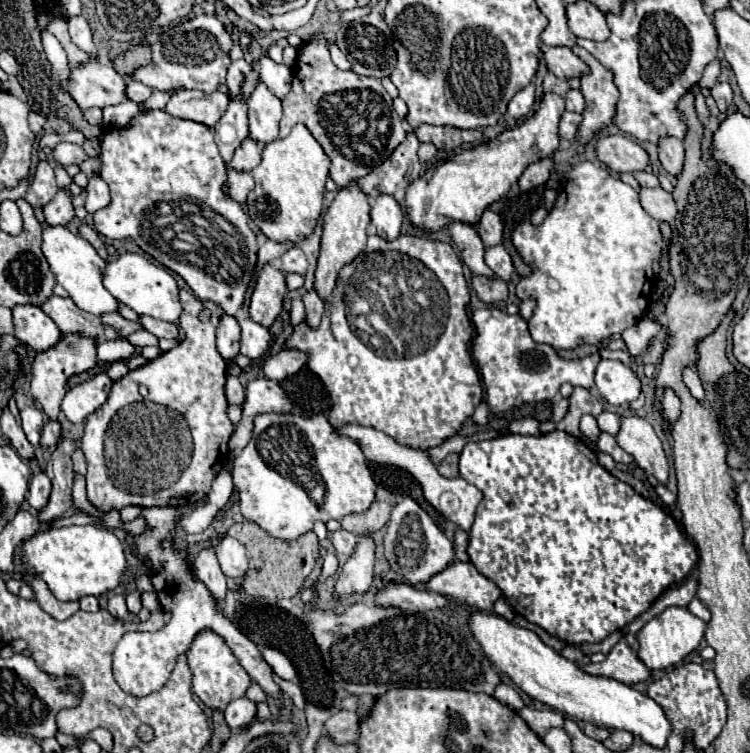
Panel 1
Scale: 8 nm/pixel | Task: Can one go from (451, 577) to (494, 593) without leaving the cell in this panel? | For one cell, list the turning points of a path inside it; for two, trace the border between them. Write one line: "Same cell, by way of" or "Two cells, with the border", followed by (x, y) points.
Same cell, by way of (478, 592), (493, 590)

